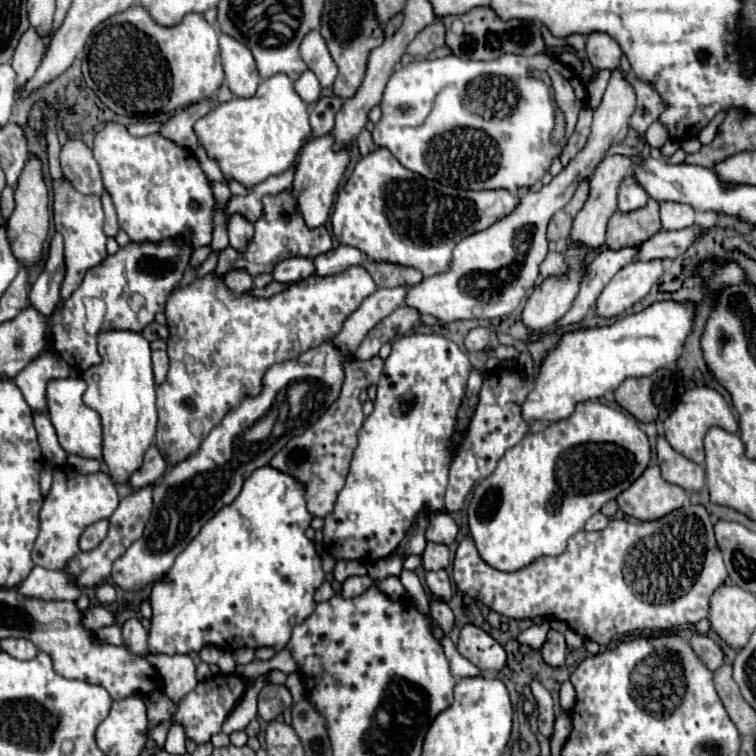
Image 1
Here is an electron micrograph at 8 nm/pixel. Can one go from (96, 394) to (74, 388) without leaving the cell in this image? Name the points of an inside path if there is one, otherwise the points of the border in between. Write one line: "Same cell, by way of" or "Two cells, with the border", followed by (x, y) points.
Two cells, with the border (79, 375), (87, 384), (87, 390), (83, 395), (84, 404), (100, 414), (103, 428), (102, 462)

